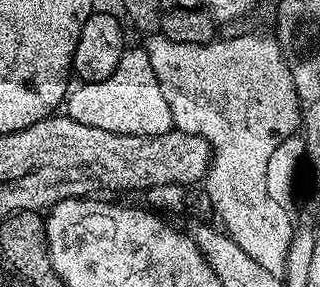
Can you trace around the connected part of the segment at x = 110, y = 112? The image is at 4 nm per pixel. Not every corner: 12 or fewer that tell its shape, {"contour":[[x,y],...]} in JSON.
{"contour":[[142,46],[65,99],[72,119],[126,135],[172,130]]}

